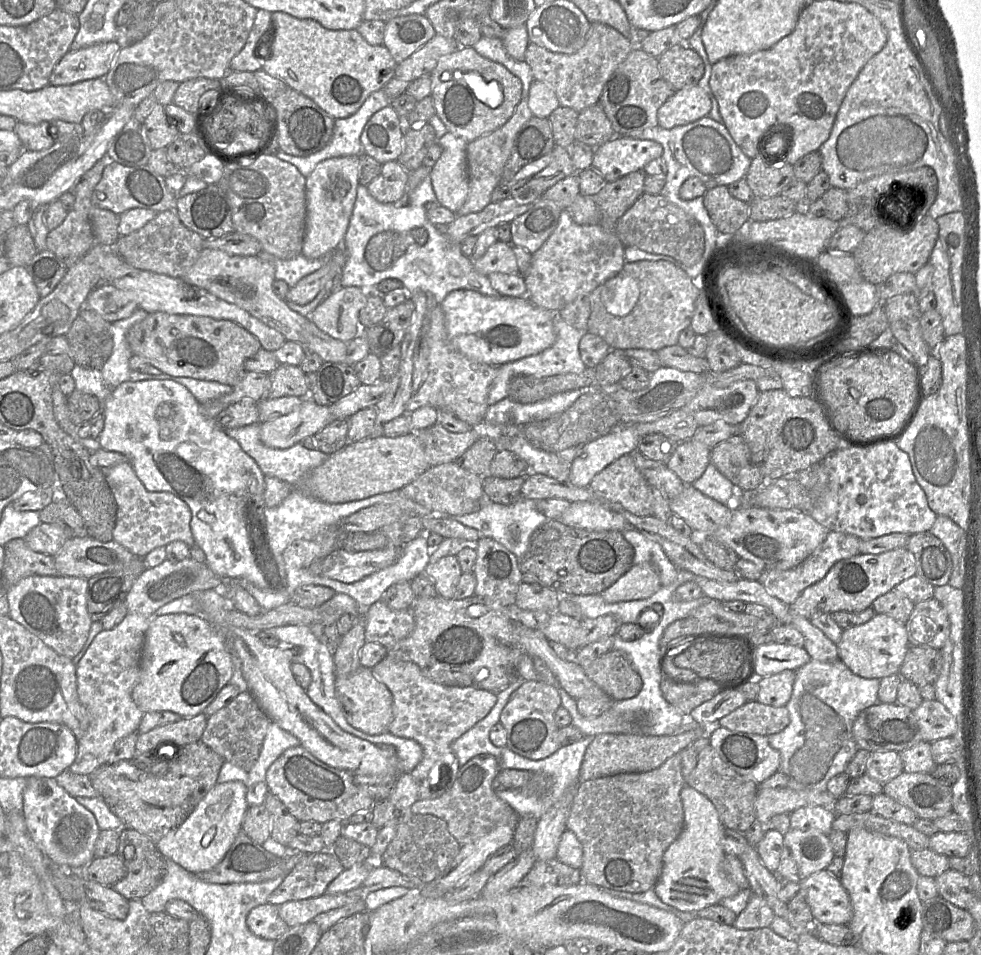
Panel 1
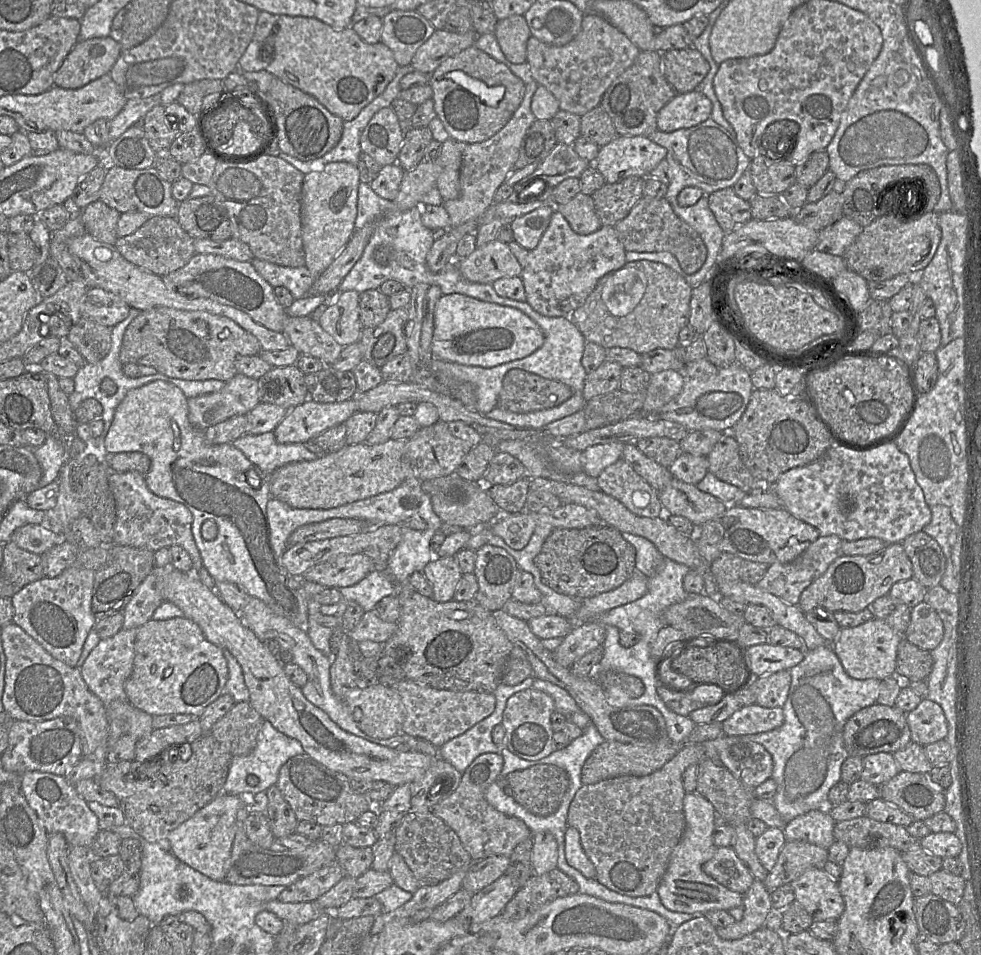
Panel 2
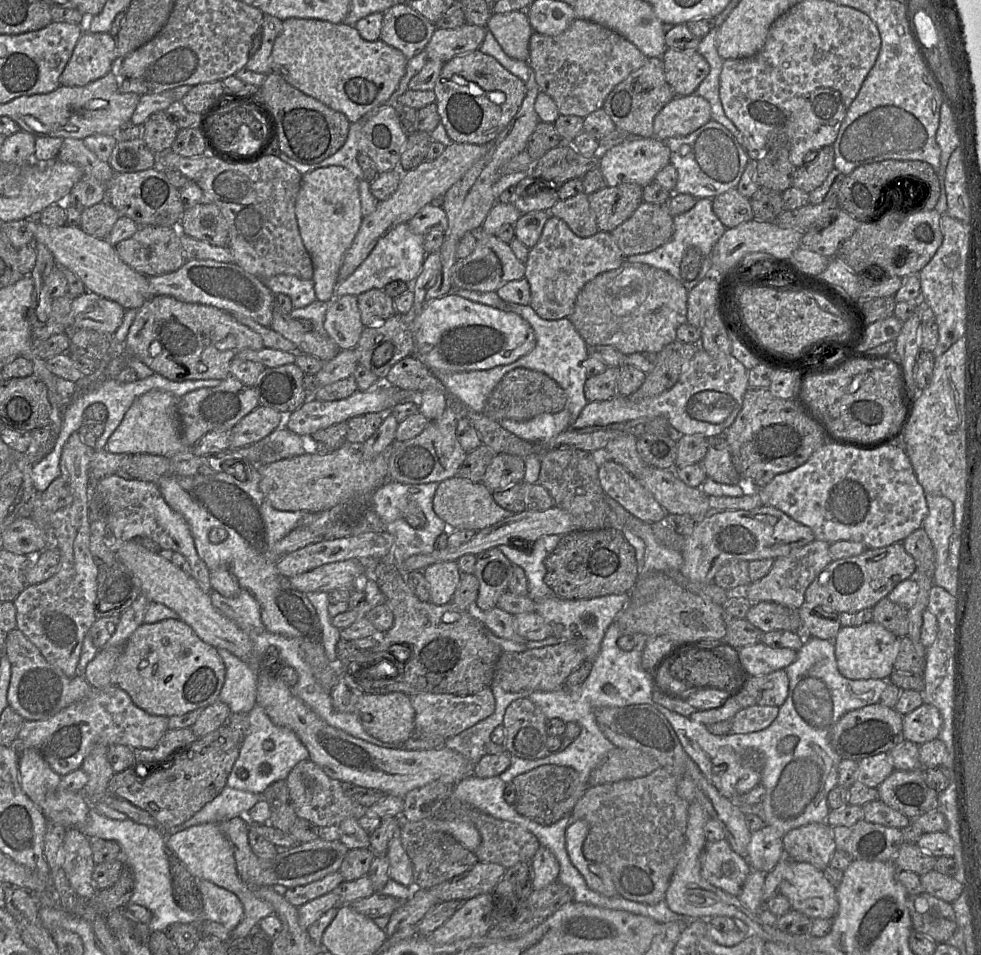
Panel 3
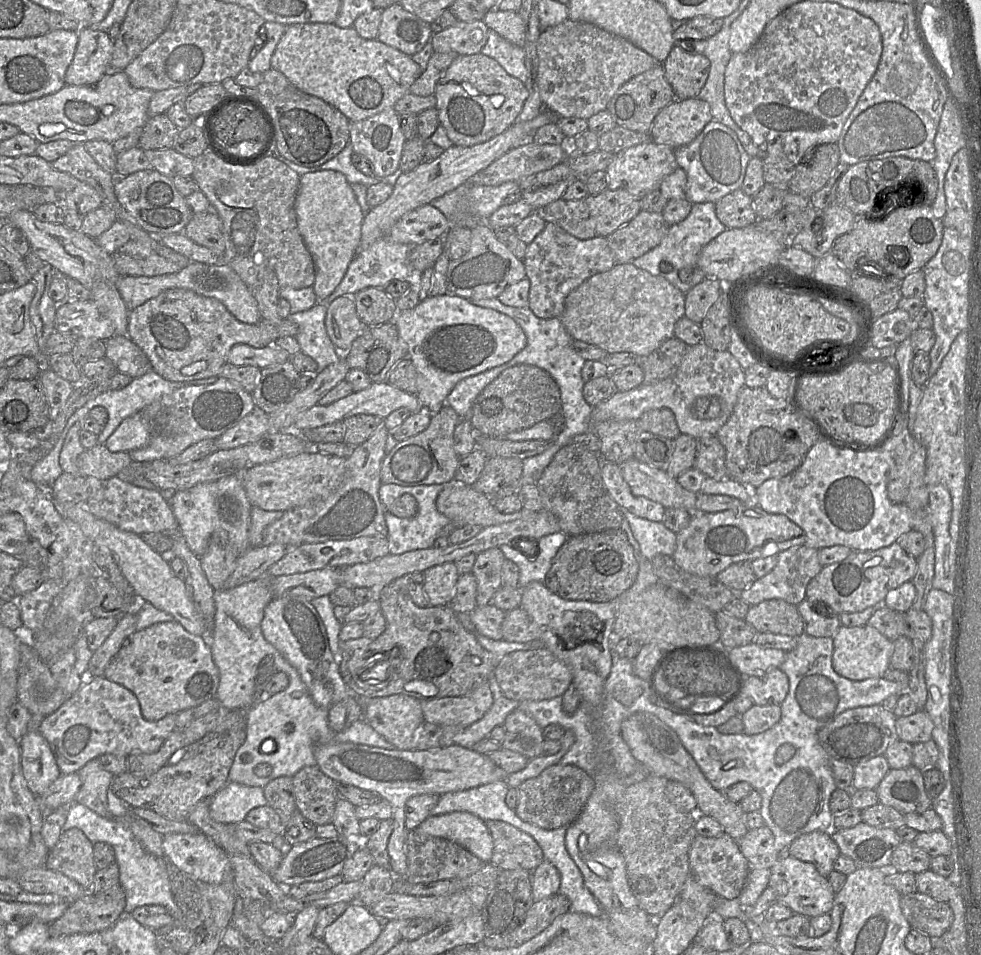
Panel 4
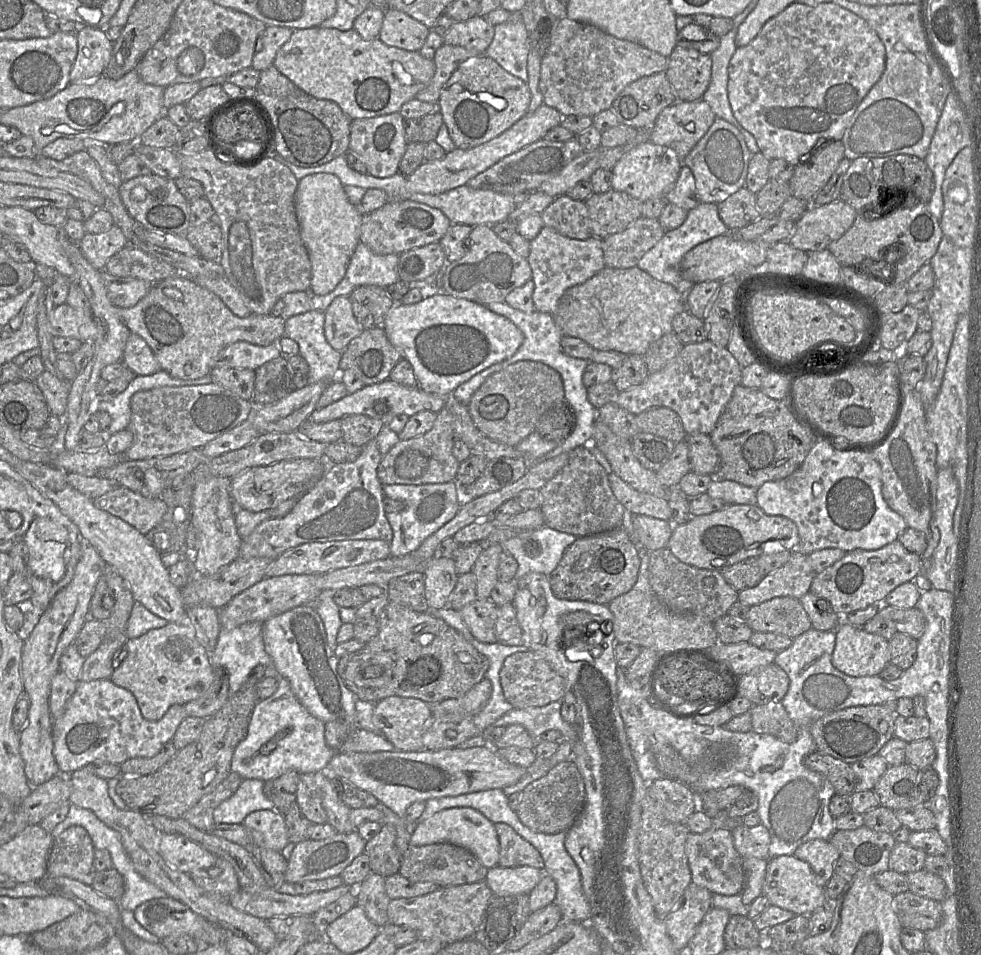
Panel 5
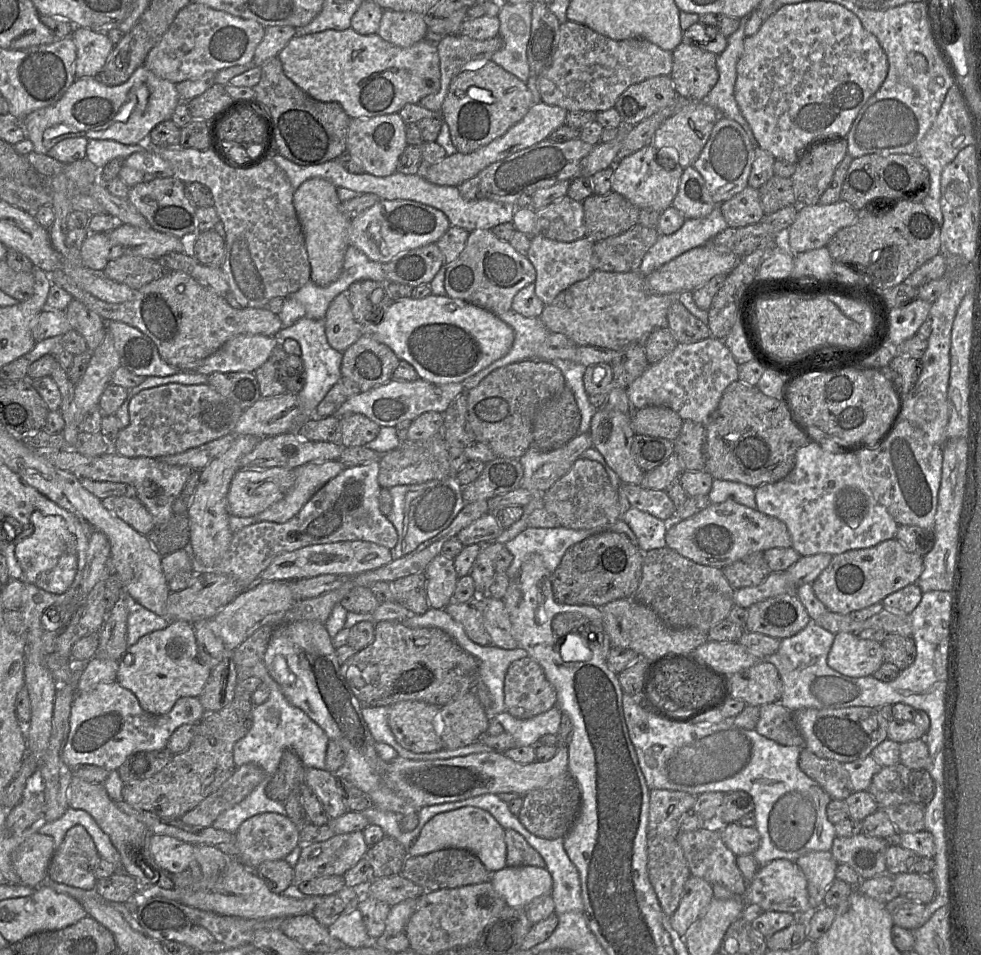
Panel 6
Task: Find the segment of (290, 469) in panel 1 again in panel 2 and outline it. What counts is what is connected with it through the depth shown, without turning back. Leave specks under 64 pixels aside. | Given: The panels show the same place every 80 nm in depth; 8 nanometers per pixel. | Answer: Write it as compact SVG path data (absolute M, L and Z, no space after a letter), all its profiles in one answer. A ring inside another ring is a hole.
M273 432L244 434L232 444L268 476L289 463L312 461L319 457L310 452L303 443L278 443Z

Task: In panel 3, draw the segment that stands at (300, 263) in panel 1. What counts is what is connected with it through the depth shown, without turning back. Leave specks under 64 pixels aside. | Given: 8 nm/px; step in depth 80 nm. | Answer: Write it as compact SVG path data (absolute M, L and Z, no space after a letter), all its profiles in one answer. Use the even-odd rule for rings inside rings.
M277 275L267 279L259 279L274 295L285 294L290 297L293 309L304 308L316 299L314 282L302 280L292 275Z

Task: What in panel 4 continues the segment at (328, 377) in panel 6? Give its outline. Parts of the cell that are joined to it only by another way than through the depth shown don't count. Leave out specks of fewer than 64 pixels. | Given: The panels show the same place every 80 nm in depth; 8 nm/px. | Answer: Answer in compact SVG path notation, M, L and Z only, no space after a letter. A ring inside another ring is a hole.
M316 303L309 310L289 314L287 317L298 326L295 338L300 351L316 361L318 371L338 362L342 356L327 334L326 312L326 305Z

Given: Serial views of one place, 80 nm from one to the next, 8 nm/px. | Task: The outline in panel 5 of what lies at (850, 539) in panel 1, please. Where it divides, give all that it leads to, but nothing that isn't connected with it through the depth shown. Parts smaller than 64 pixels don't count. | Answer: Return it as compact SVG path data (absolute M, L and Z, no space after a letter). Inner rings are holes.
M792 551L785 565L766 575L755 587L739 591L738 601L752 607L776 597L799 600L809 592L815 575L808 555Z

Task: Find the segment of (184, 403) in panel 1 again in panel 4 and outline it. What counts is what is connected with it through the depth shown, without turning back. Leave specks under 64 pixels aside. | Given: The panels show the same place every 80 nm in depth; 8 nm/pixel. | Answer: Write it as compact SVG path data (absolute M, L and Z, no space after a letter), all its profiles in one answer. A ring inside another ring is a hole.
M139 412L124 419L104 445L112 453L131 452L147 445L151 434L151 422ZM242 472L176 491L168 503L188 547L199 558L206 552L211 536L216 530L228 533L231 545L237 553L242 554L250 548L248 536L252 505L242 485ZM293 595L272 598L264 609L261 630L264 638L298 671L316 705L329 708L350 694L339 672L338 656L330 650L323 621L308 599Z

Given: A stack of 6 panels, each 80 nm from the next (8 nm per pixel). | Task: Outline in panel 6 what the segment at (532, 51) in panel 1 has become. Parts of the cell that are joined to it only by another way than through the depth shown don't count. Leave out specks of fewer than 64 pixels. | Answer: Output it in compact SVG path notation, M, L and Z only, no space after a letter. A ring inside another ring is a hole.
M567 20L560 24L559 41L551 66L537 75L541 100L556 105L567 112L605 111L615 106L618 97L632 84L660 75L669 76L672 71L672 51L664 50L643 38L614 40L588 26Z

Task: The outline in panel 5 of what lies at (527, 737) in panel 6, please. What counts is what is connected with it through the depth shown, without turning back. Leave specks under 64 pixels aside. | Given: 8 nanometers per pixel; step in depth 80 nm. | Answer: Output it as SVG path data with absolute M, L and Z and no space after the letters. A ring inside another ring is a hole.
M561 700L551 702L542 707L513 708L502 715L495 726L520 724L534 737L539 737L548 730L558 730L563 738L575 743L577 729L574 724L566 722L561 715Z

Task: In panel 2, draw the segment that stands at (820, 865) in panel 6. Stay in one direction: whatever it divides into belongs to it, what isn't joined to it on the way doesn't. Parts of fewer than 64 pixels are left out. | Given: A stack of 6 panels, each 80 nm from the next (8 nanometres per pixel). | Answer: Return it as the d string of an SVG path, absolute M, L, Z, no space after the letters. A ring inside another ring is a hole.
M827 808L811 810L787 822L783 831L787 841L804 841L828 850L836 841L835 823Z

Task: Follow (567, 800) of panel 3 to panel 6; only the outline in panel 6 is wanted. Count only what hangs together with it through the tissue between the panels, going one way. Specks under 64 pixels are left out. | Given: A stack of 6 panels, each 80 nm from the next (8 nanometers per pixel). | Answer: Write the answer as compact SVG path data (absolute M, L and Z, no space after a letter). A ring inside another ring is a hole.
M567 771L545 786L526 793L523 796L523 805L518 818L532 834L545 839L556 839L566 836L577 819L580 807L580 788L574 777Z

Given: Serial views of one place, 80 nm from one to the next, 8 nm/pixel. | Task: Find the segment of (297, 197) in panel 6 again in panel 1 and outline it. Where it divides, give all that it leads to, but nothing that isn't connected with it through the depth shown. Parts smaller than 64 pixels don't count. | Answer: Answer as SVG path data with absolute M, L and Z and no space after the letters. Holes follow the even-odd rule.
M359 156L326 159L306 177L306 222L302 254L316 259L340 249L349 225L359 185Z

